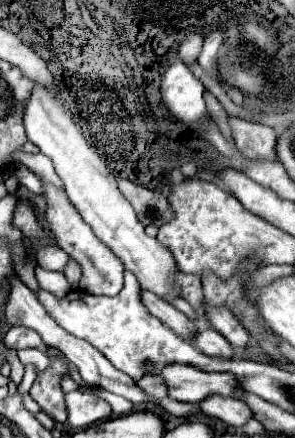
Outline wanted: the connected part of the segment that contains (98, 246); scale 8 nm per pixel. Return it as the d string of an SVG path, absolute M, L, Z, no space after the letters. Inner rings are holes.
M41 180L43 184L43 198L47 202L47 224L49 224L49 232L51 236L57 240L57 246L63 248L73 260L79 262L83 276L79 282L79 288L89 292L89 294L101 294L101 296L115 296L121 292L123 288L123 264L121 260L117 260L117 256L113 256L113 252L109 252L109 248L105 248L105 244L93 234L93 230L89 228L89 224L83 222L83 218L79 216L77 208L69 202L67 194L53 186L51 182Z

